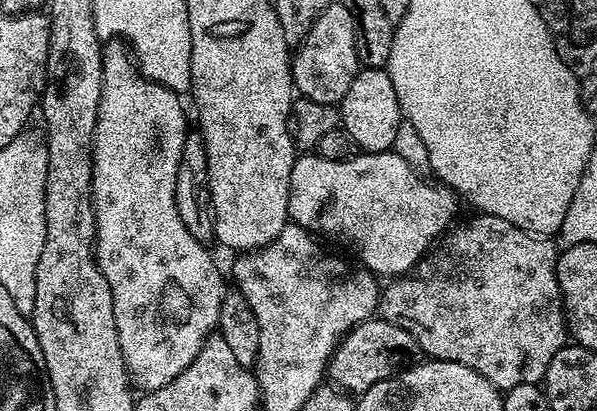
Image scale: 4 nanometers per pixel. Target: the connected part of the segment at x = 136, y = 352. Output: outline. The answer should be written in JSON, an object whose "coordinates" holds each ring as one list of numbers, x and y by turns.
{"coordinates":[[121,42,104,45,102,78,91,149,97,268,107,278,107,286,111,286,126,373,136,387,138,384,141,390,154,392,183,374,195,362,205,339,214,335,227,285,223,277,217,276,217,264,205,249,208,247,183,226,183,218,179,218,175,206,175,178,187,131,182,97,167,86,142,78,128,47]]}

